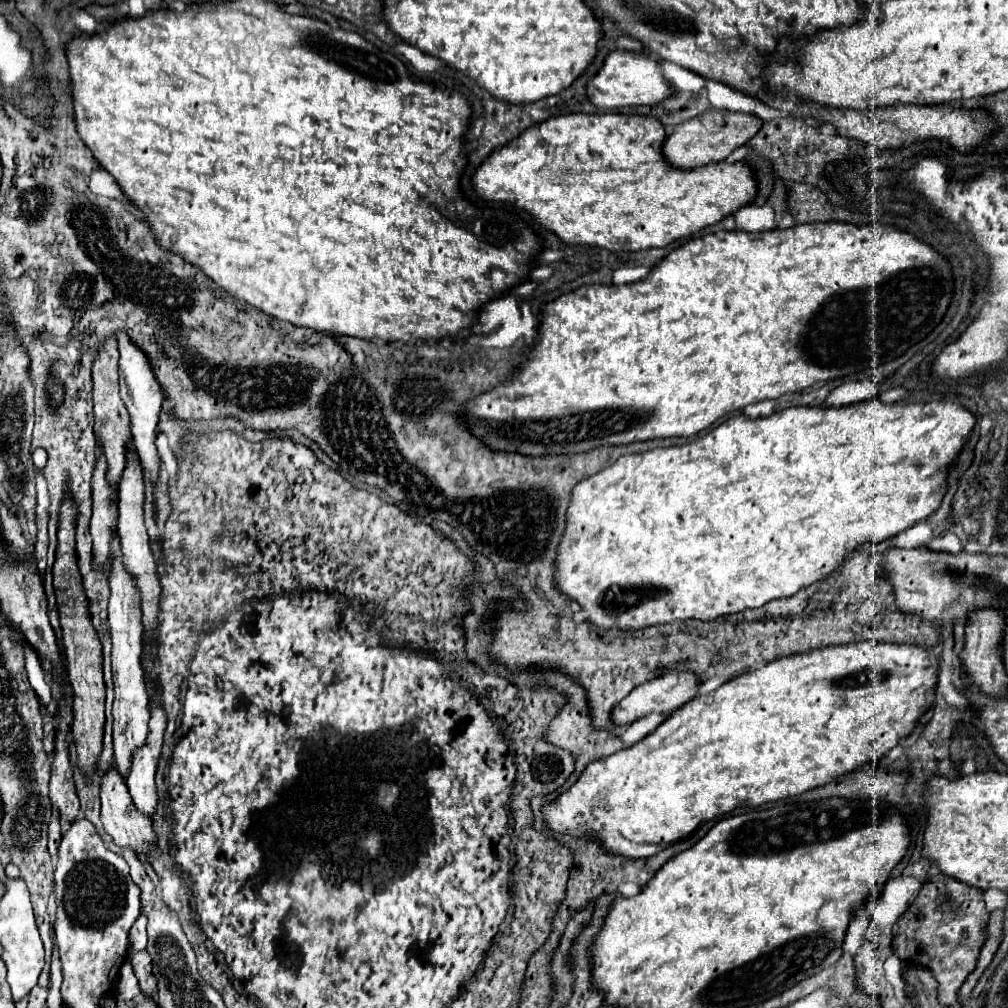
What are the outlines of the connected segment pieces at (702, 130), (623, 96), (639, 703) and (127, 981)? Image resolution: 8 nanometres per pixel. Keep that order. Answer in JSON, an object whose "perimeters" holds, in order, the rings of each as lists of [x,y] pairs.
{"perimeters":[[[[716,110],[716,112],[700,114],[676,126],[676,130],[666,138],[662,146],[662,154],[666,162],[672,164],[674,168],[700,168],[704,164],[722,162],[732,150],[746,144],[760,130],[760,126],[762,126],[760,118],[752,114],[744,114],[744,112]]],[[[612,50],[596,76],[588,80],[588,98],[594,106],[604,110],[618,110],[624,106],[654,106],[670,96],[672,88],[666,84],[656,58],[646,52],[628,52],[628,50]]],[[[676,672],[676,674],[664,674],[662,678],[654,678],[650,682],[644,682],[642,686],[638,686],[636,690],[632,690],[628,694],[628,698],[624,698],[622,702],[618,702],[614,708],[612,708],[612,714],[610,714],[610,722],[614,726],[626,726],[626,724],[632,724],[640,718],[646,718],[648,714],[652,712],[660,712],[660,714],[666,714],[666,712],[672,712],[676,708],[680,708],[682,704],[686,704],[688,700],[692,700],[698,692],[698,678],[690,672]]],[[[124,962],[124,966],[120,968],[118,982],[116,982],[116,994],[118,994],[118,998],[122,998],[124,1002],[132,1002],[132,1000],[140,994],[140,990],[138,990],[138,980],[136,980],[136,976],[132,974],[130,962]]]]}

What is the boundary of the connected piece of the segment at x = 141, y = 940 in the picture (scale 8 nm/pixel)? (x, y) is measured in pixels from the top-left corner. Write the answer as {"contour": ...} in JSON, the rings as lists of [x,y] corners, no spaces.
{"contour":[[[142,914],[132,930],[130,930],[130,950],[146,950],[148,946],[148,938],[146,938],[146,916]]]}

